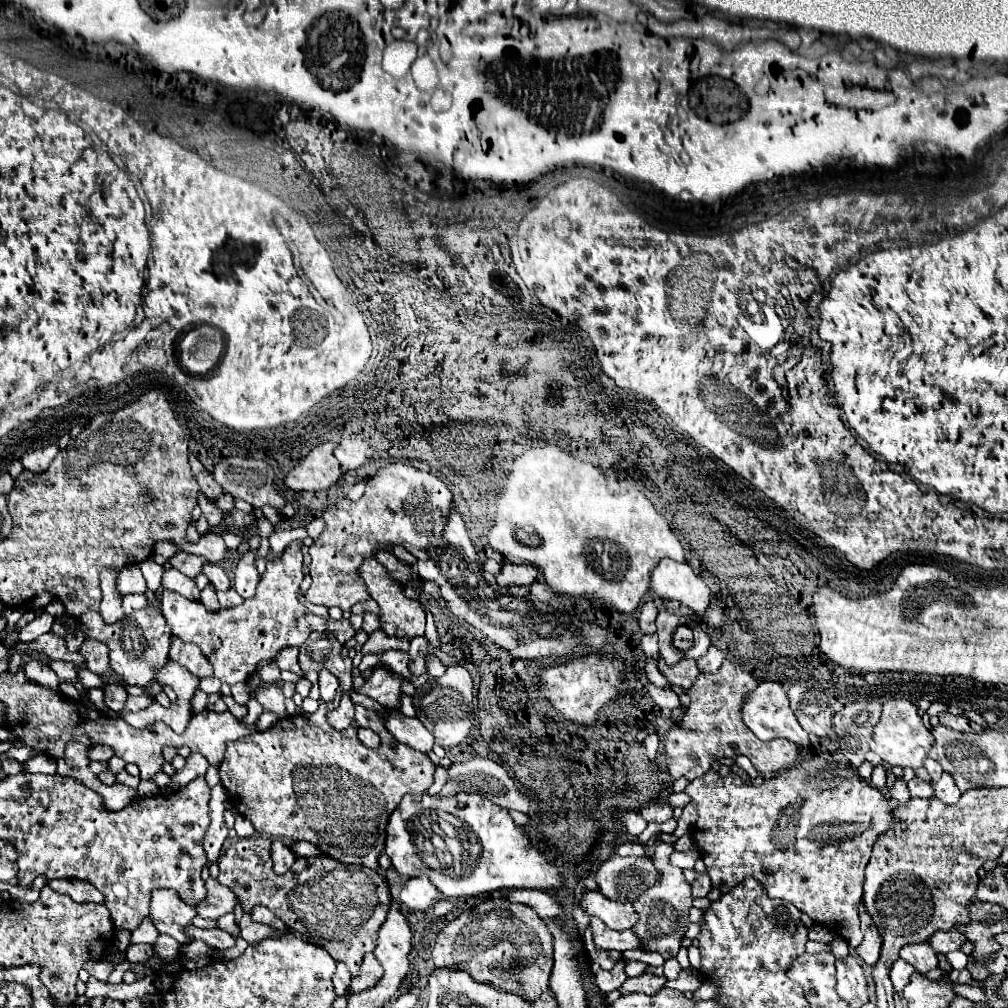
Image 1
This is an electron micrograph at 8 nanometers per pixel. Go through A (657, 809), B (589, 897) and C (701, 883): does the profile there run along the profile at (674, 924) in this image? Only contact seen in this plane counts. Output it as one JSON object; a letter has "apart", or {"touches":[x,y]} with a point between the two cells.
{"A":"apart","B":{"touches":[637,914]},"C":{"touches":[690,891]}}

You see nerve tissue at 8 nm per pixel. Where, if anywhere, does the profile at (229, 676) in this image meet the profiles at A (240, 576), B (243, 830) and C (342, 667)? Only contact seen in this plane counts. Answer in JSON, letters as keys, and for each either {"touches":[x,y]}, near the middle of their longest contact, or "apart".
{"A":{"touches":[255,589]},"B":"apart","C":{"touches":[323,632]}}

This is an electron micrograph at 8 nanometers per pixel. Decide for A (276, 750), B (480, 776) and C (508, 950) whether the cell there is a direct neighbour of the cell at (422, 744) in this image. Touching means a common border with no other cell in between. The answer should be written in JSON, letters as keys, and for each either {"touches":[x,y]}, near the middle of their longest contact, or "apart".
{"A":{"touches":[396,738]},"B":"apart","C":"apart"}

